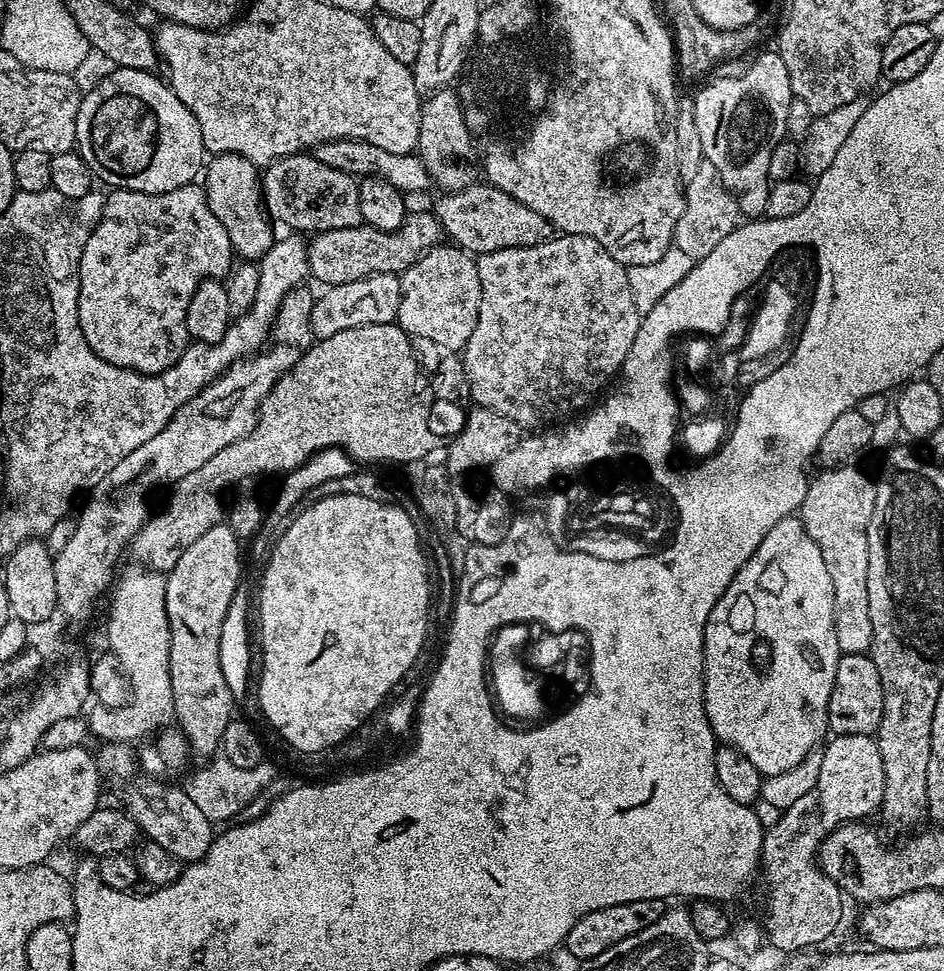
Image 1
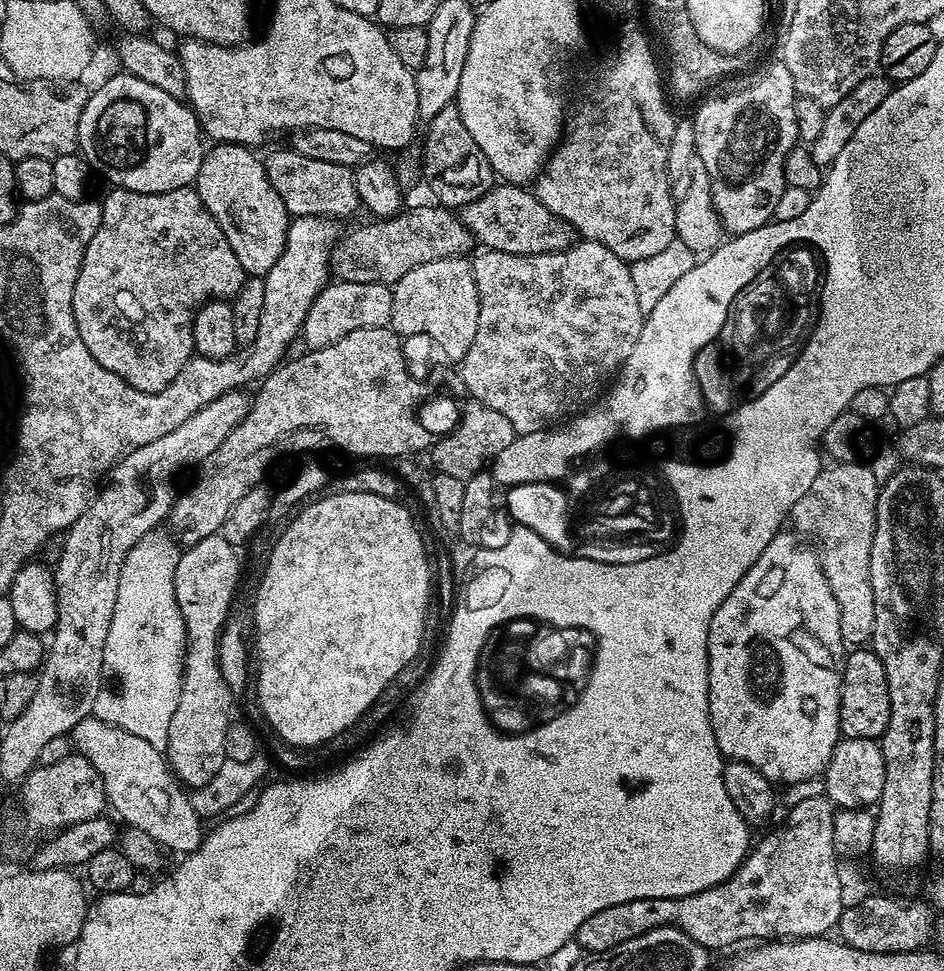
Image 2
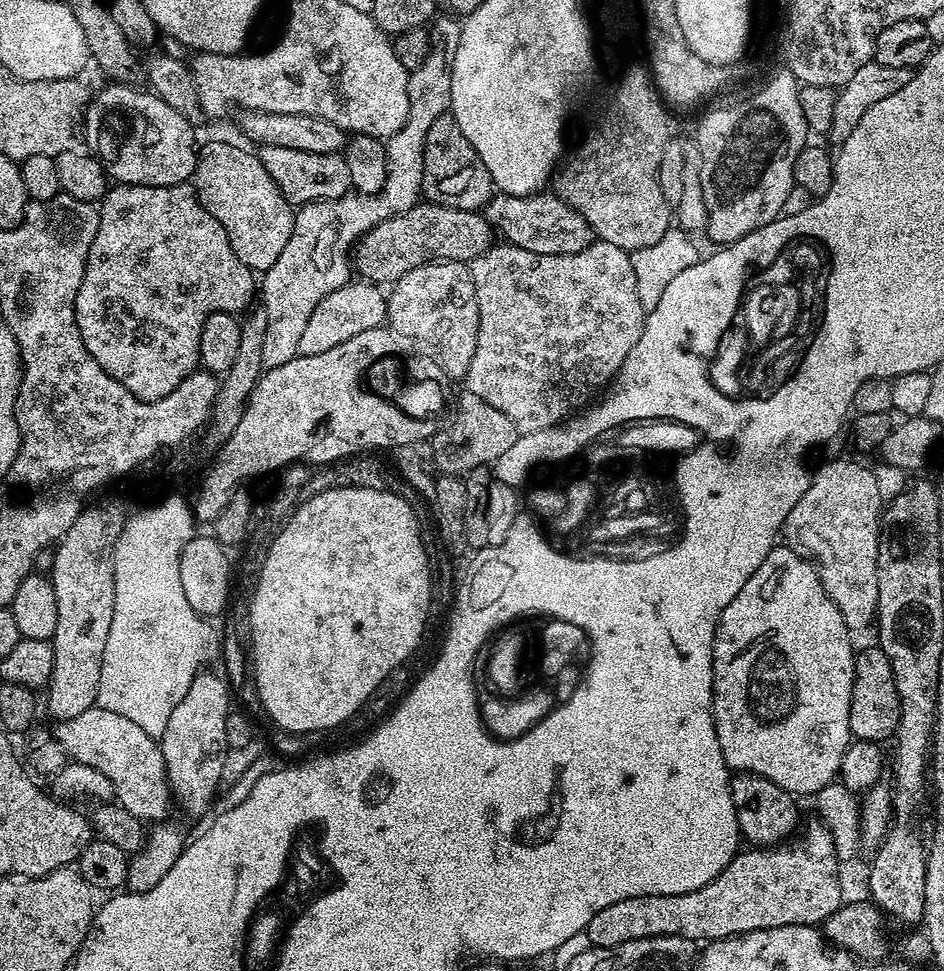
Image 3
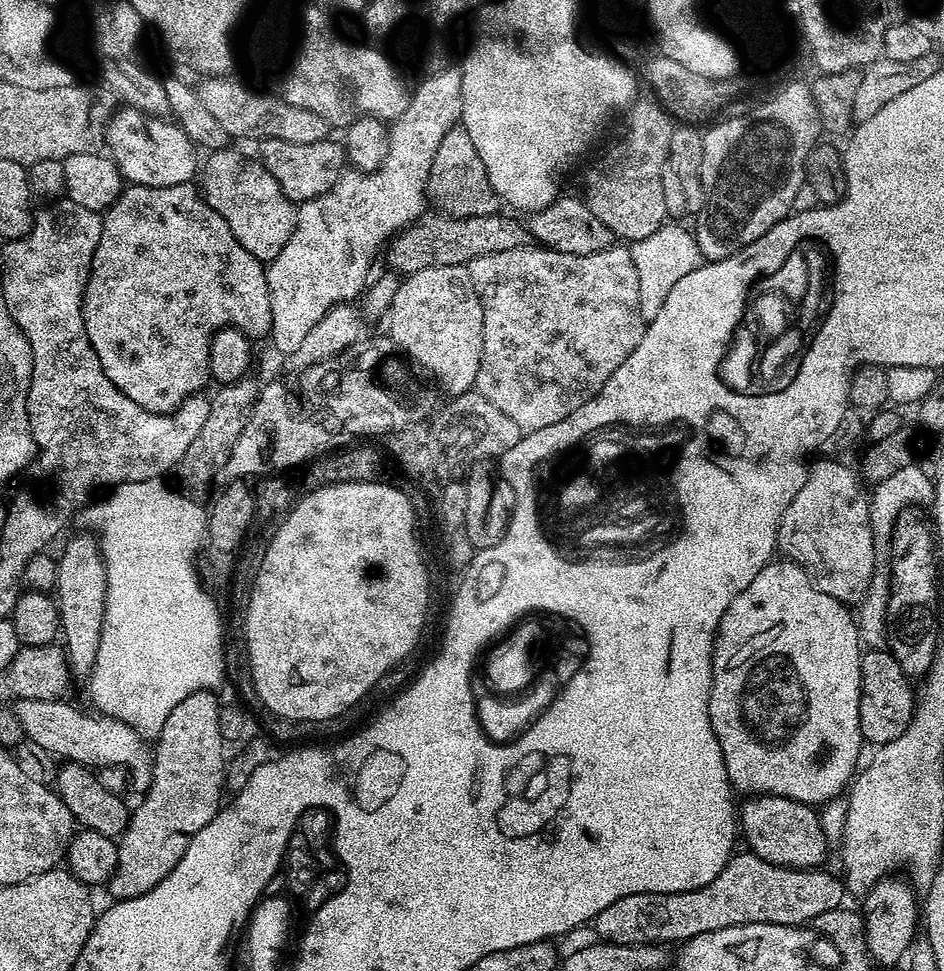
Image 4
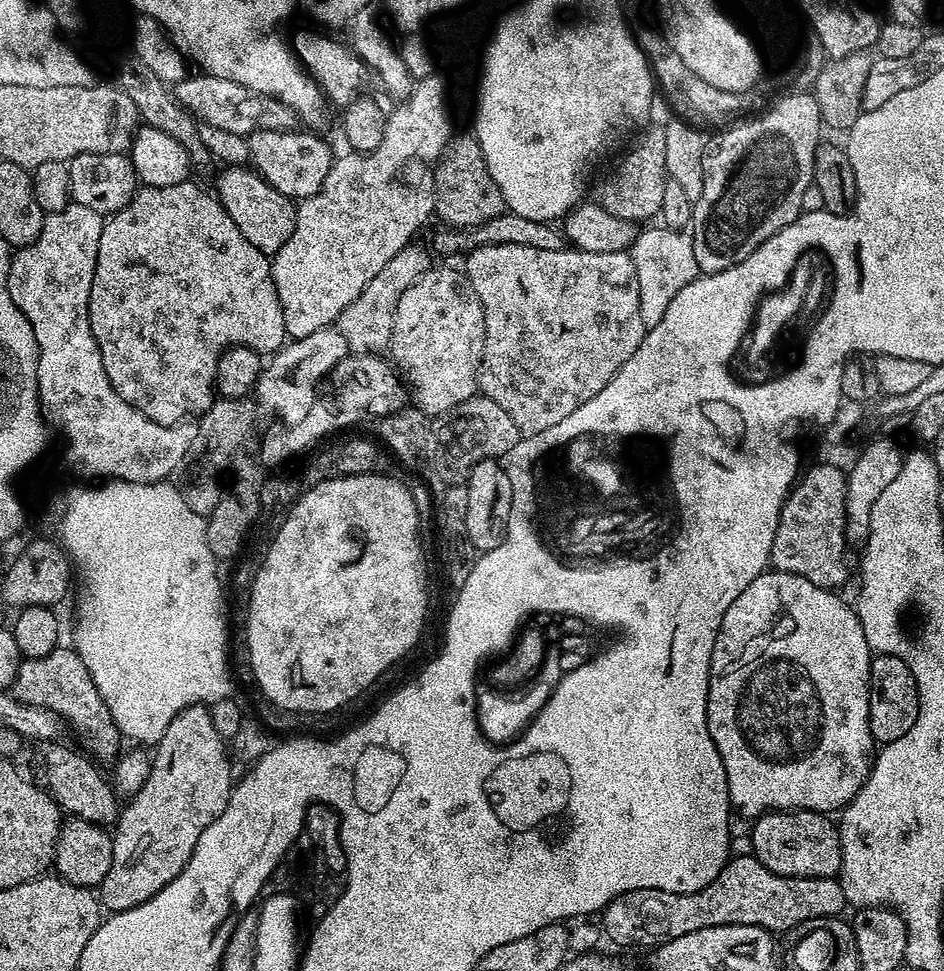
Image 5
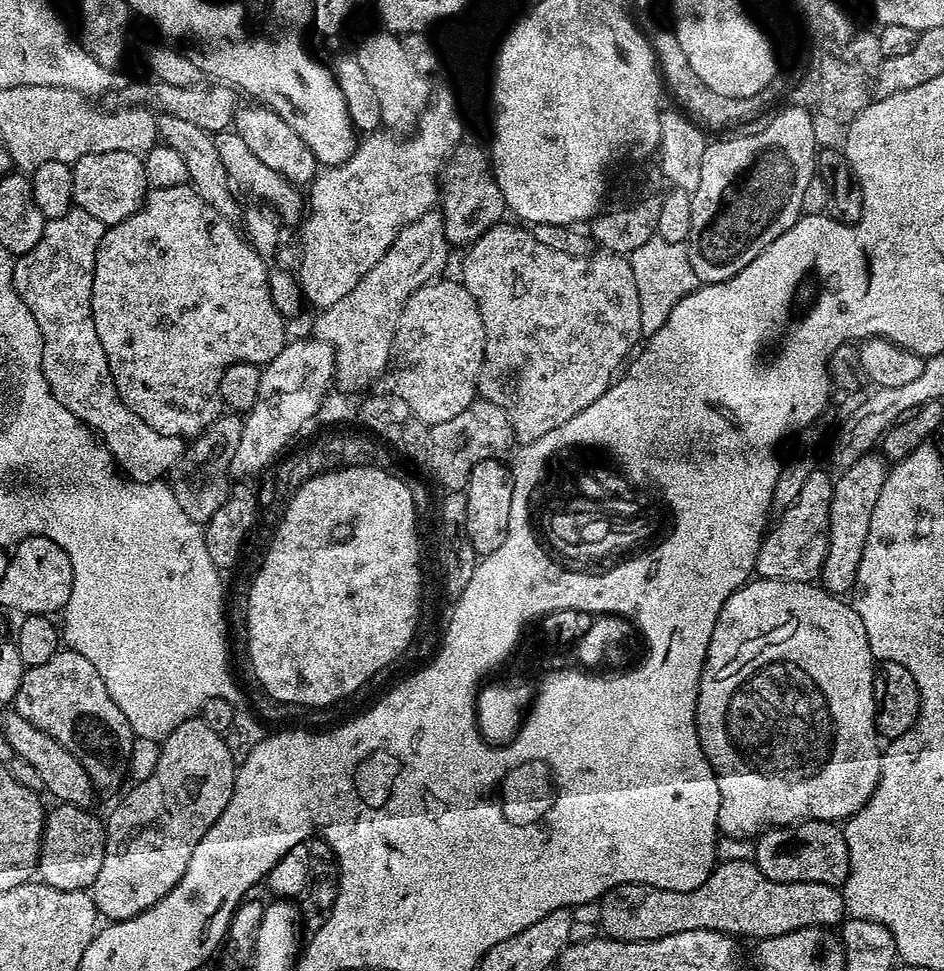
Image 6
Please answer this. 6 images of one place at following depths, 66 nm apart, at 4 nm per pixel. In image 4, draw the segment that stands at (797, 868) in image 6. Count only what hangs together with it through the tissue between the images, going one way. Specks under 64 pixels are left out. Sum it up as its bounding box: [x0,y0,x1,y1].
[738,794,828,869]

